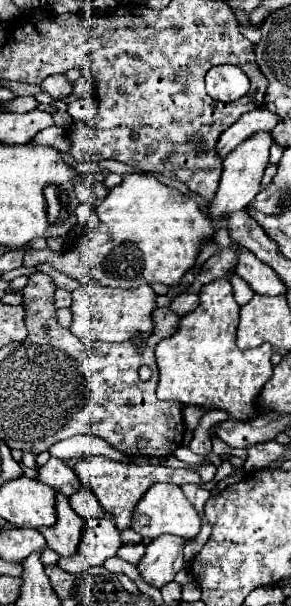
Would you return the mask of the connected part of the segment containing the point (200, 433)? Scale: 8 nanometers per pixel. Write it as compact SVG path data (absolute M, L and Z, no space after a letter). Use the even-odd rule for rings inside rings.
M212 410L212 412L204 414L200 424L198 424L198 428L194 430L194 438L190 442L190 450L196 452L196 454L202 454L202 456L210 454L212 452L212 428L218 422L226 420L226 418L228 418L228 414L224 414L222 410Z

